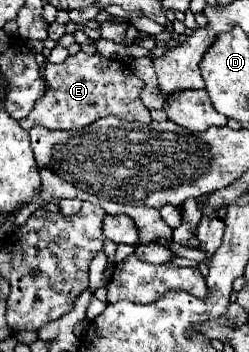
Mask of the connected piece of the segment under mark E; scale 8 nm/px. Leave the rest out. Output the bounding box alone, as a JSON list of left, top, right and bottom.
[19,51,151,131]

